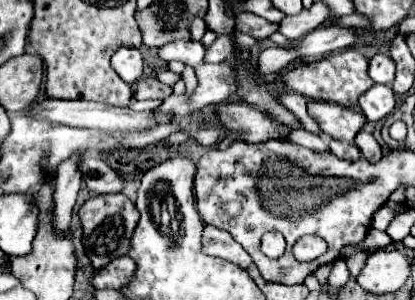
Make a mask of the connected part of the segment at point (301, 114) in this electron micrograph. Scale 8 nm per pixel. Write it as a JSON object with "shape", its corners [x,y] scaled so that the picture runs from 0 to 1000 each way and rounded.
{"shape":[[[670,307],[670,327],[675,327],[675,340],[680,340],[699,373],[708,373],[708,380],[728,400],[733,433],[771,453],[771,427],[757,420],[757,400],[747,400],[747,387],[742,387],[742,373],[737,373],[737,320],[704,313],[704,307]]]}

